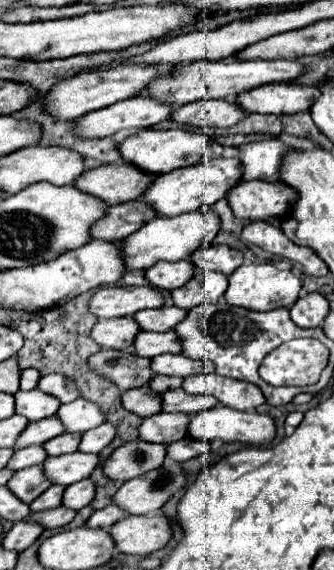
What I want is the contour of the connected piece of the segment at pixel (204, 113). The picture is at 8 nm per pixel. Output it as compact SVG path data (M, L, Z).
M199 100L185 106L179 106L173 112L173 120L179 124L193 124L193 126L209 126L209 128L231 128L241 122L247 114L239 104L229 100Z

